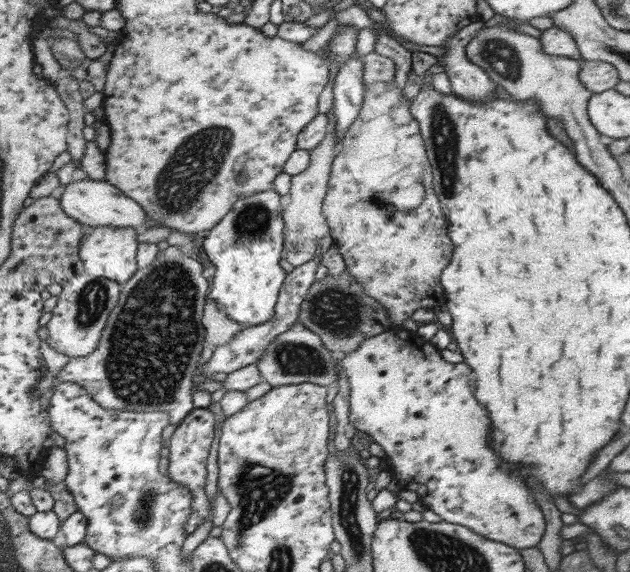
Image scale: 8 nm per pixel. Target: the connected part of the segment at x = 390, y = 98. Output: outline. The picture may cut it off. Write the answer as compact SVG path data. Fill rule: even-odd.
M398 80L397 83L390 81L390 83L379 83L365 87L367 91L362 113L360 113L360 117L354 121L353 126L350 127L348 135L344 137L344 141L340 144L337 156L332 164L331 187L328 190L326 208L324 209L324 214L328 217L328 225L331 226L331 237L338 245L339 253L345 261L347 270L361 282L366 293L370 294L374 299L377 299L386 308L396 328L402 327L401 325L404 325L404 321L408 321L408 319L414 315L414 311L418 311L418 309L430 310L431 307L436 305L441 306L447 303L445 287L442 285L442 276L444 270L453 260L452 255L455 249L454 242L448 235L449 223L447 217L444 217L445 214L442 213L443 204L440 201L439 194L435 192L435 170L431 164L431 158L427 156L426 145L424 144L424 139L422 139L422 133L420 133L420 124L414 119L414 115L410 113L411 103L408 103L408 101L404 99L404 89L402 89L402 86L402 82ZM416 183L423 183L426 188L426 197L420 204L420 207L416 207L416 209L412 209L412 211L400 211L400 209L396 209L393 203L390 202L391 193L402 189L402 187L416 185Z

